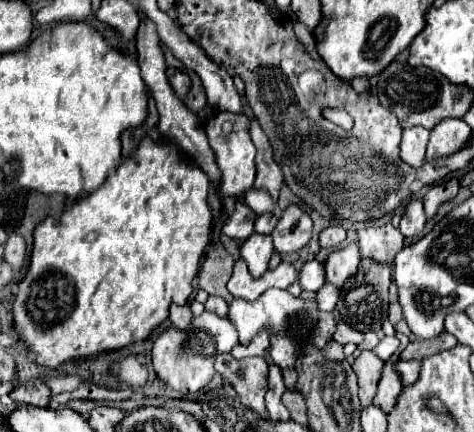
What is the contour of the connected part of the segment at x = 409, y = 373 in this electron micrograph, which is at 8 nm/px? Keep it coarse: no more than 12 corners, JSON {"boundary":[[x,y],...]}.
{"boundary":[[420,361],[394,363],[404,387],[418,381]]}

